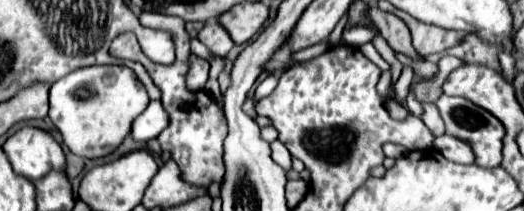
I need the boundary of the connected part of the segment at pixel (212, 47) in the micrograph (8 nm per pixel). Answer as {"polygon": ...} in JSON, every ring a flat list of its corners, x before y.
{"polygon":[[209,19,203,29,197,33,197,39,215,55,219,57,225,57,229,53,229,49,233,47,233,41,229,37,229,33,219,27,219,23,215,19]]}

